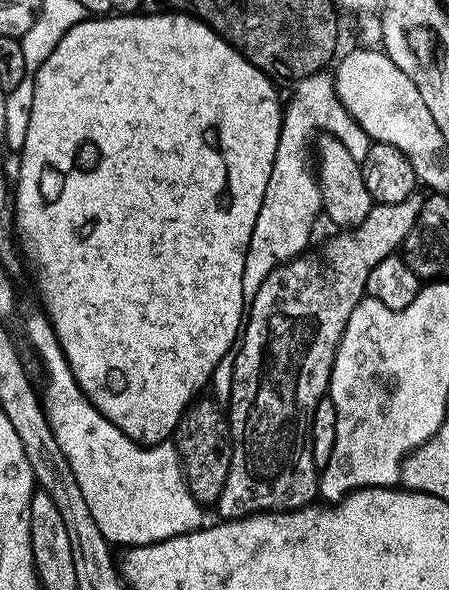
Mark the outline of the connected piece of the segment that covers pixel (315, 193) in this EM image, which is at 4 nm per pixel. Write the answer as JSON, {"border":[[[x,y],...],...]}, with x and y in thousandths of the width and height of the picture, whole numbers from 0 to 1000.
{"border":[[[719,124],[713,127],[697,127],[695,131],[686,131],[684,134],[670,136],[661,142],[664,147],[655,154],[655,163],[648,164],[646,175],[641,168],[641,180],[633,188],[633,207],[628,210],[628,231],[624,232],[624,253],[615,253],[615,280],[606,286],[606,307],[597,307],[597,327],[588,327],[588,354],[579,354],[579,368],[570,375],[570,388],[561,395],[561,415],[552,422],[552,442],[543,449],[543,497],[552,503],[563,503],[570,497],[579,497],[579,483],[588,483],[588,476],[597,476],[597,469],[608,463],[608,459],[617,459],[621,453],[646,444],[648,439],[659,439],[684,431],[682,417],[690,412],[690,403],[699,398],[699,383],[708,378],[708,364],[719,363],[717,356],[717,320],[708,307],[708,298],[704,295],[702,285],[690,283],[688,269],[688,256],[690,256],[690,241],[699,236],[699,227],[706,222],[726,222],[717,225],[733,225],[742,234],[753,236],[764,242],[766,247],[775,253],[775,259],[784,261],[784,266],[793,269],[797,276],[811,278],[815,269],[822,264],[824,247],[829,244],[829,237],[813,225],[811,219],[806,219],[800,210],[788,207],[786,198],[768,186],[759,171],[753,168],[753,159],[746,154],[746,136],[742,129],[731,124]]]}

